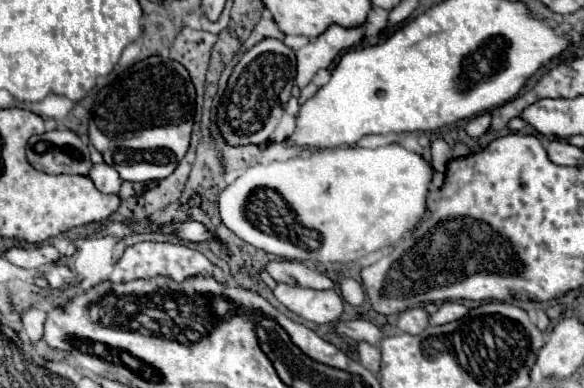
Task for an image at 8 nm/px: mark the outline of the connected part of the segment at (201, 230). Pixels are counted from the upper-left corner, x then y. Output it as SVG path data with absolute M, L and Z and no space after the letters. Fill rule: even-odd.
M182 222L182 224L168 224L164 228L154 228L154 232L178 232L178 238L186 242L206 242L206 240L216 240L200 222Z

